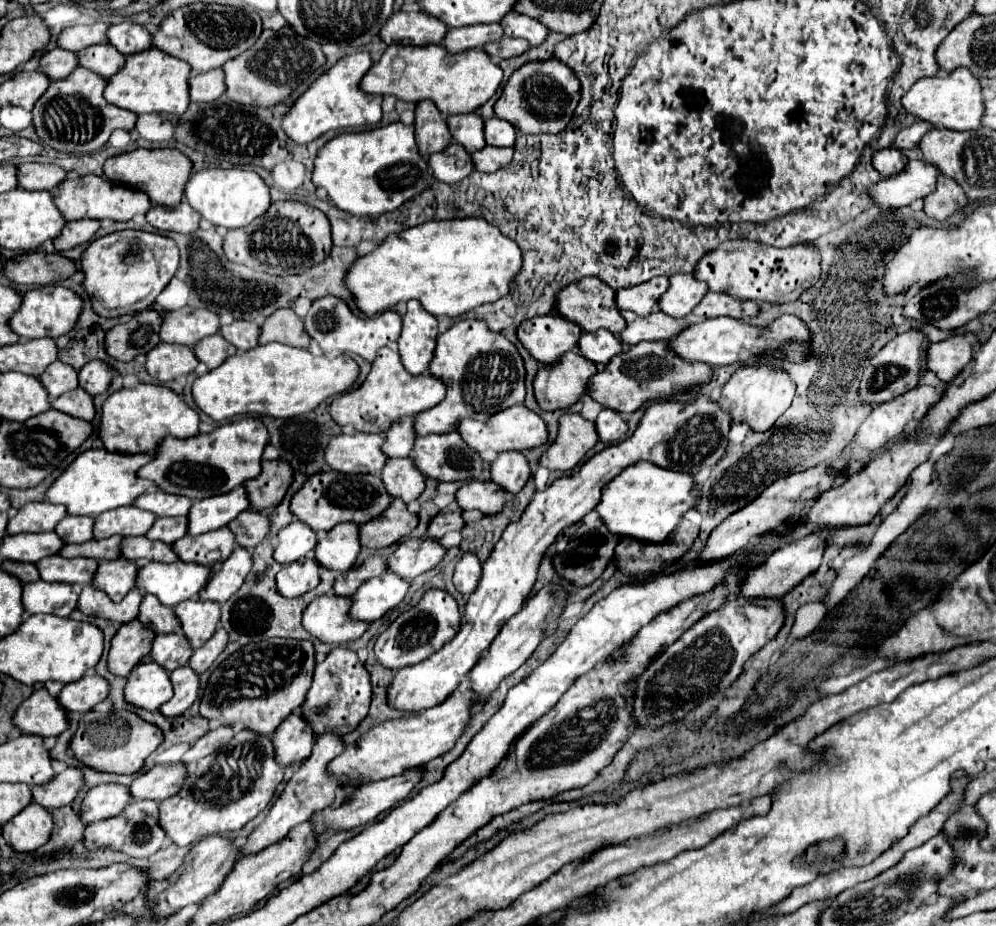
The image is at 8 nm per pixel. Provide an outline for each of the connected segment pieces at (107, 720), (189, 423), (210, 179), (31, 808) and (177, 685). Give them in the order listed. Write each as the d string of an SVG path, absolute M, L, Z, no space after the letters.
M117 710L117 712L87 712L75 736L69 742L69 752L73 756L97 770L97 772L113 772L113 774L135 774L143 768L145 758L163 742L163 732L145 720L141 720L137 714L129 710Z
M137 384L135 388L121 388L107 396L99 420L99 438L105 450L119 450L123 454L155 452L163 436L189 438L199 432L199 416L191 410L179 394L159 384Z
M213 168L213 170L195 172L189 178L183 196L187 198L191 208L195 208L201 216L198 230L215 228L215 232L223 236L223 240L229 230L247 226L251 220L267 212L271 204L269 188L261 180L261 176L253 170L239 170L239 168L233 168L233 170Z
M31 802L13 820L3 824L3 838L15 852L33 852L51 836L53 818L43 806Z
M189 666L177 668L175 672L169 674L171 676L171 684L173 684L173 698L165 704L159 706L159 712L163 716L179 716L183 714L195 700L199 694L199 676L195 672L191 672Z

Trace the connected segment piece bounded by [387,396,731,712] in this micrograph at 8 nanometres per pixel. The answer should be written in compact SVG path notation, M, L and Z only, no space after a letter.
M695 396L691 402L653 402L629 438L605 446L599 454L583 462L577 472L561 476L549 488L537 492L523 512L523 518L517 524L509 524L505 528L489 560L483 564L479 588L465 604L465 614L455 638L427 660L401 668L389 686L389 704L405 712L421 712L441 704L453 690L457 690L461 676L465 676L477 664L481 654L499 634L499 628L511 616L515 616L519 608L523 608L523 602L535 584L537 568L545 550L555 542L563 528L581 522L581 518L599 504L603 486L619 476L623 468L639 460L647 460L659 468L697 474L701 468L711 468L721 460L727 448L729 426L731 414L723 412L723 408L719 408L719 404L709 396Z

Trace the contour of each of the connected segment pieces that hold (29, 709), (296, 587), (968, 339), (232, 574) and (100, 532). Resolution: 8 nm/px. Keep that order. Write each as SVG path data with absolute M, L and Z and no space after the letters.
M45 688L35 690L13 714L13 724L21 734L59 736L67 730L67 714Z
M311 556L295 560L277 572L277 592L285 598L297 598L319 584L319 574L321 566Z
M973 334L953 336L931 344L927 350L927 370L933 372L941 382L949 382L967 366L975 346L977 338Z
M235 548L231 552L231 556L219 564L213 566L209 582L205 584L205 588L199 592L199 600L209 600L209 602L225 602L229 600L245 582L245 576L251 570L251 554L245 548Z
M133 506L115 508L113 512L103 512L95 518L93 538L101 540L113 534L119 536L143 536L151 524L155 522L155 514L143 512Z

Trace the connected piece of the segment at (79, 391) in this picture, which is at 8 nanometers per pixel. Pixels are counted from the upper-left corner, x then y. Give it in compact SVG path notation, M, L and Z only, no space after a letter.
M75 388L75 390L65 392L63 396L55 398L51 402L51 408L65 412L69 416L77 416L77 418L87 420L87 422L91 422L95 416L95 406L91 402L91 396L83 388Z

